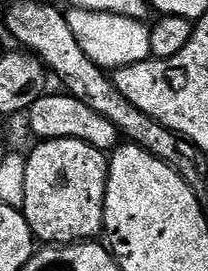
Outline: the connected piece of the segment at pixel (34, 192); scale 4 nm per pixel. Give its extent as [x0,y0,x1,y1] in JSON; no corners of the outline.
[22,138,109,244]

